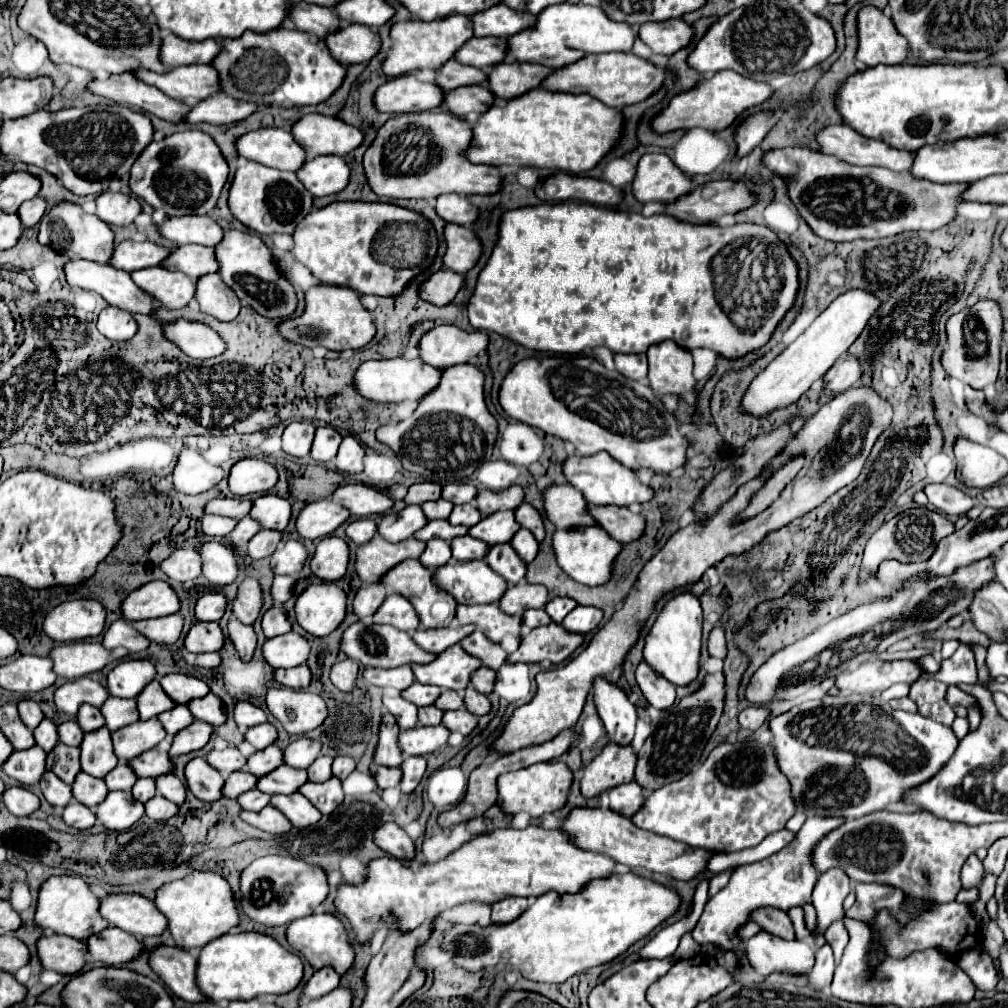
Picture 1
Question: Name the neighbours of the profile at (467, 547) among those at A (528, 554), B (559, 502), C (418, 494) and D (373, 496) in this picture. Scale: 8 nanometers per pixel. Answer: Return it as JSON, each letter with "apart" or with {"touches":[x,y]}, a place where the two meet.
{"A":"apart","B":"apart","C":"apart","D":"apart"}

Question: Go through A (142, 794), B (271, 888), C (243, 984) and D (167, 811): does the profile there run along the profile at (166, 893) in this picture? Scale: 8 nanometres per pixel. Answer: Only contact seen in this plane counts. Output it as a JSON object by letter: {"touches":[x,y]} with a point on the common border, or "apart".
{"A":"apart","B":{"touches":[237,904]},"C":{"touches":[216,938]},"D":"apart"}

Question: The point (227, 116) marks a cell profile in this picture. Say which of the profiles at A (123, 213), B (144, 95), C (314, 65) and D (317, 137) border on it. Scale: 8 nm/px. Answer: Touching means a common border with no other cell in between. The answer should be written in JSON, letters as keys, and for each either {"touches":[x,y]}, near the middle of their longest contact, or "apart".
{"A":"apart","B":{"touches":[187,114]},"C":{"touches":[238,98]},"D":"apart"}

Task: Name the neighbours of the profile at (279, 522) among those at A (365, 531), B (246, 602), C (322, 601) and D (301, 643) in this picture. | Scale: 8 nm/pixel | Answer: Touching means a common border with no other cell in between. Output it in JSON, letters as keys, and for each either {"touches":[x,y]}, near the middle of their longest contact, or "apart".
{"A":"apart","B":"apart","C":"apart","D":"apart"}

